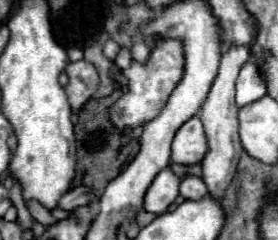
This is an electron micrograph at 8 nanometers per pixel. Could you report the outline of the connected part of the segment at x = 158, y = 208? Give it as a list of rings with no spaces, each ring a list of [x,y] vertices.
[[[162,169],[156,179],[150,183],[146,195],[144,195],[144,209],[154,213],[154,215],[162,215],[168,211],[168,207],[176,201],[178,197],[178,187],[180,187],[180,179],[170,171],[170,169]]]

